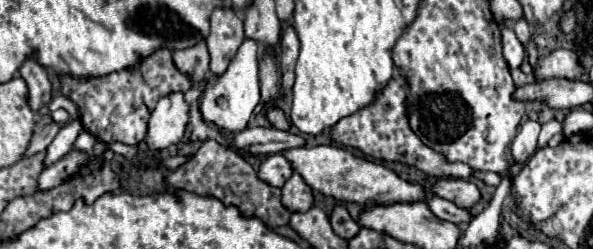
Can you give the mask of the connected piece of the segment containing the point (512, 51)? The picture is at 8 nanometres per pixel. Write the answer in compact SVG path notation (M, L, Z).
M500 26L500 32L502 32L502 50L504 50L504 58L508 62L510 68L518 68L522 64L522 58L524 58L524 48L520 44L520 40L516 38L514 30L510 26Z

